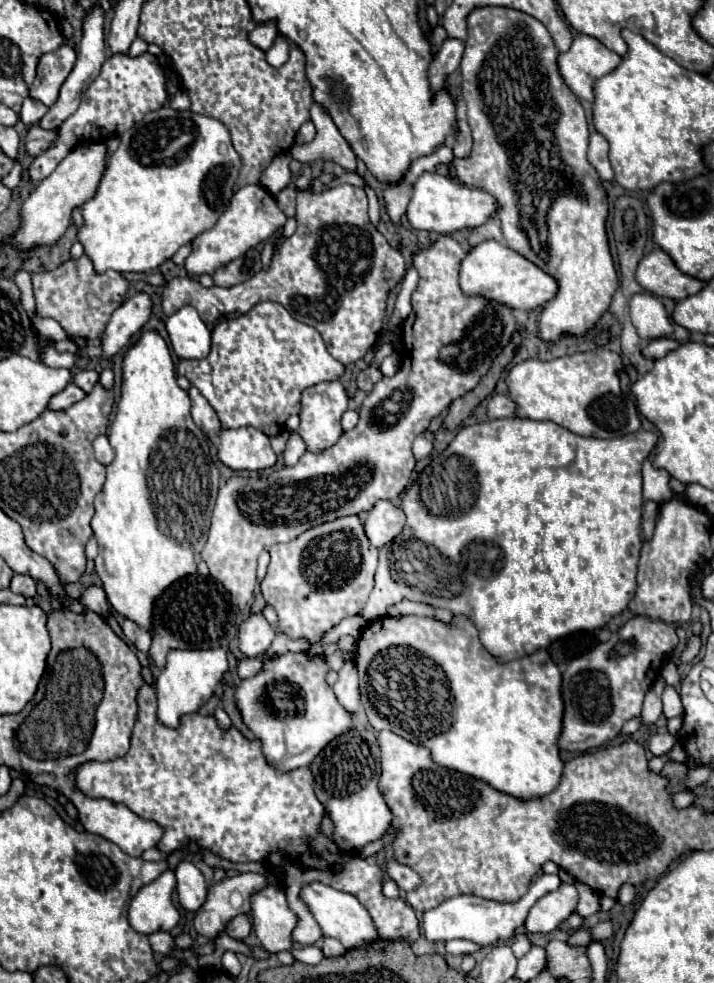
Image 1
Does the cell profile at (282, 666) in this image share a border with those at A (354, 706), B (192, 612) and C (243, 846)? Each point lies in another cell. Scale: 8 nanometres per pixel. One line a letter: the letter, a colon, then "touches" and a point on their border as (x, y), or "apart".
A: touches (341, 704)
B: apart
C: touches (272, 765)

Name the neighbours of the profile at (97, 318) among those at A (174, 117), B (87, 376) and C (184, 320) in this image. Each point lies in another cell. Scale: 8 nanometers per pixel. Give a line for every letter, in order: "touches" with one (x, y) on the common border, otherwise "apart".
A: touches (95, 268)
B: apart
C: apart

